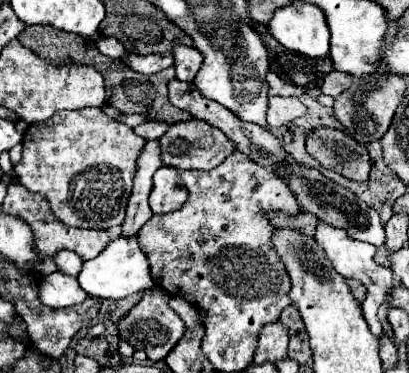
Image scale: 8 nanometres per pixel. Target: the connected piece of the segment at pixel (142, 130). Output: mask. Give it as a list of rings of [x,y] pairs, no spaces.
[[[147,121],[147,123],[137,125],[133,131],[135,131],[135,135],[139,135],[139,137],[143,137],[143,139],[147,141],[147,139],[159,139],[167,129],[169,129],[169,125],[167,125],[167,123]]]

